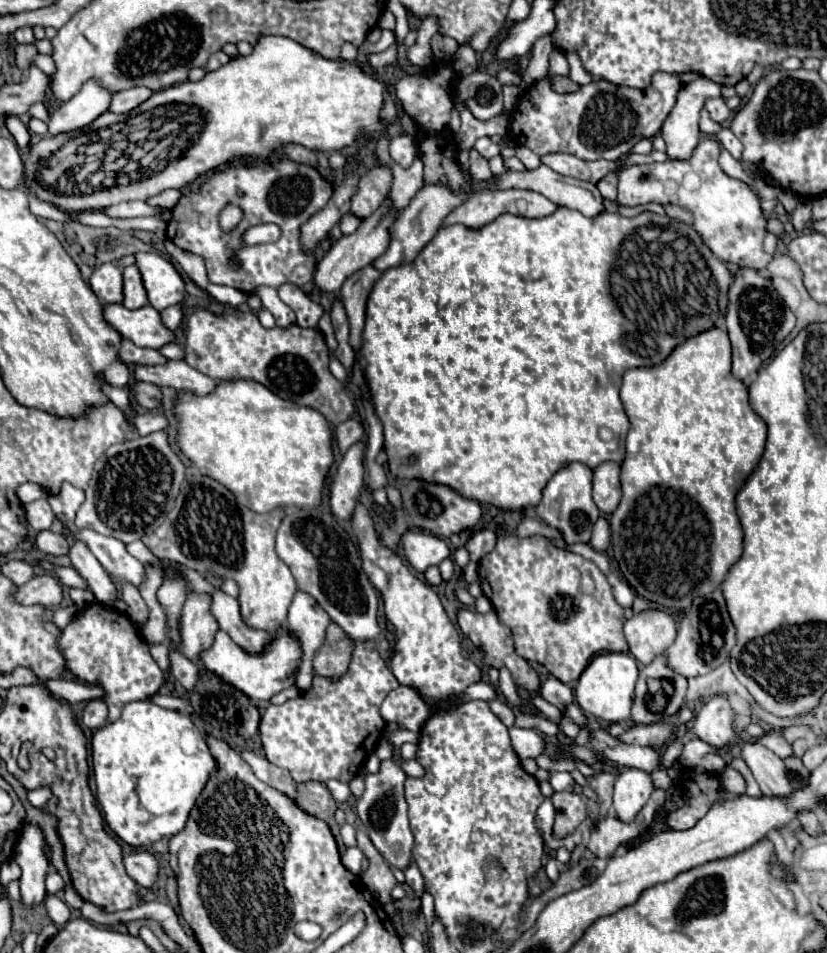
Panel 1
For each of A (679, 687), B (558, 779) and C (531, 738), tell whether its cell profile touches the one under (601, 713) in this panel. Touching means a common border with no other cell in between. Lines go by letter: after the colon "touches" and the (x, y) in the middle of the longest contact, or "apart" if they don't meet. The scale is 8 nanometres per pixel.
A: touches (633, 692)
B: apart
C: apart

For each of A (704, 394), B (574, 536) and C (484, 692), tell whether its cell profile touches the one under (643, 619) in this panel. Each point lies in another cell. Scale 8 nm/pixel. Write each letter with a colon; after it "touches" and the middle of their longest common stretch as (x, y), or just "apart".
A: touches (661, 609)
B: apart
C: apart

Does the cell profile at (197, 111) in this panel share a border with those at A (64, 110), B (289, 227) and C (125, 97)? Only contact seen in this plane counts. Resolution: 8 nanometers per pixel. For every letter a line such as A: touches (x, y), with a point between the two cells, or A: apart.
A: touches (61, 133)
B: touches (221, 167)
C: touches (143, 102)

